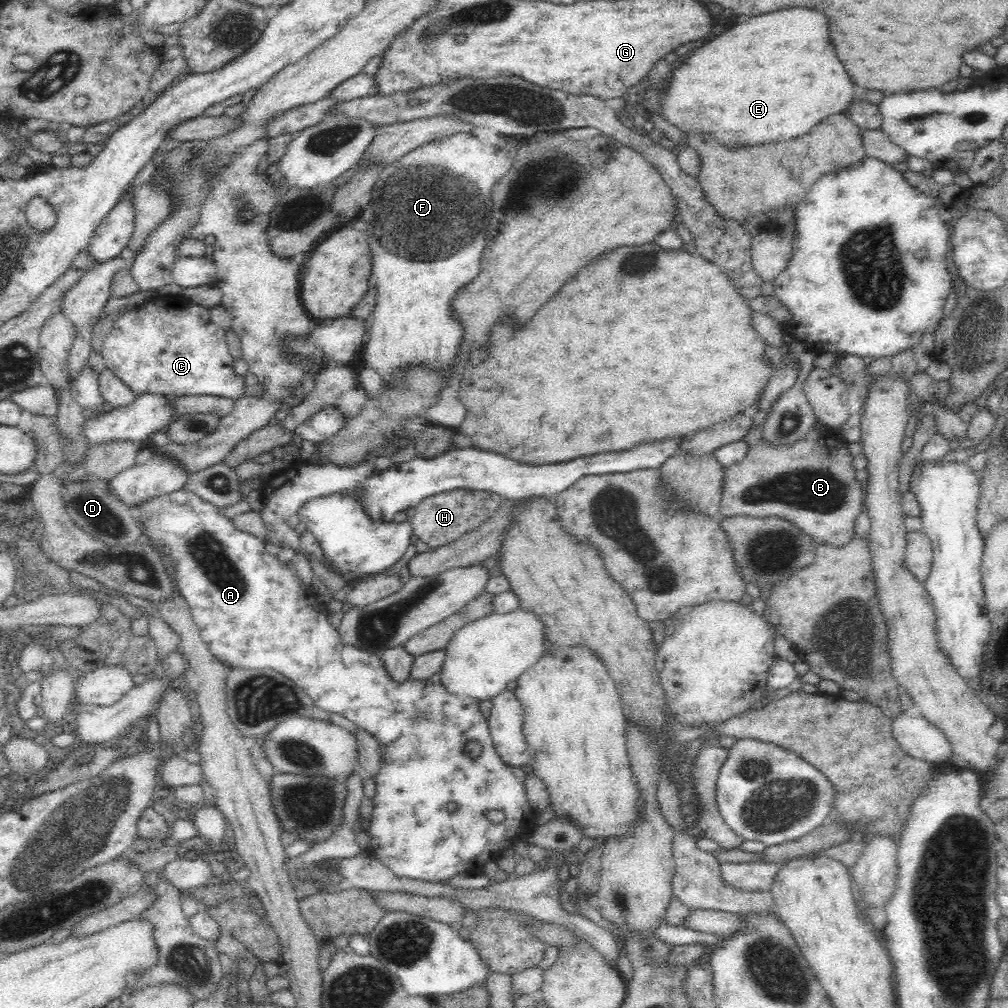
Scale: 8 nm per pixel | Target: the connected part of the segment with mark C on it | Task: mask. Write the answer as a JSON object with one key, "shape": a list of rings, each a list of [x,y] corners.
{"shape":[[[174,299],[170,304],[166,303],[166,306],[161,306],[160,302],[148,302],[143,306],[138,306],[137,308],[130,308],[122,314],[115,318],[114,325],[111,328],[112,332],[106,336],[103,346],[101,348],[101,355],[104,358],[104,363],[106,363],[106,369],[112,371],[120,381],[126,384],[127,388],[132,390],[132,393],[136,397],[144,394],[156,394],[156,395],[166,395],[166,396],[187,396],[187,395],[213,395],[220,396],[223,398],[230,398],[236,401],[245,395],[245,383],[244,376],[240,376],[234,373],[234,362],[235,359],[232,358],[228,350],[228,344],[226,343],[225,331],[220,329],[220,326],[216,325],[210,318],[210,311],[208,308],[200,306],[196,303],[189,304],[176,304]]]}

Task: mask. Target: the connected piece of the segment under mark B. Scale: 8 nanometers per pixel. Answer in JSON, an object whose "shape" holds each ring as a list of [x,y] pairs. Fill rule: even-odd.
{"shape":[[[828,427],[812,430],[794,444],[768,444],[761,438],[750,446],[744,460],[728,466],[723,479],[722,498],[719,504],[719,514],[724,517],[756,516],[768,518],[778,516],[796,525],[804,534],[817,543],[828,543],[832,548],[843,547],[856,533],[854,522],[864,511],[864,483],[856,480],[856,470],[853,467],[854,456],[849,451],[847,441],[837,438]]]}

